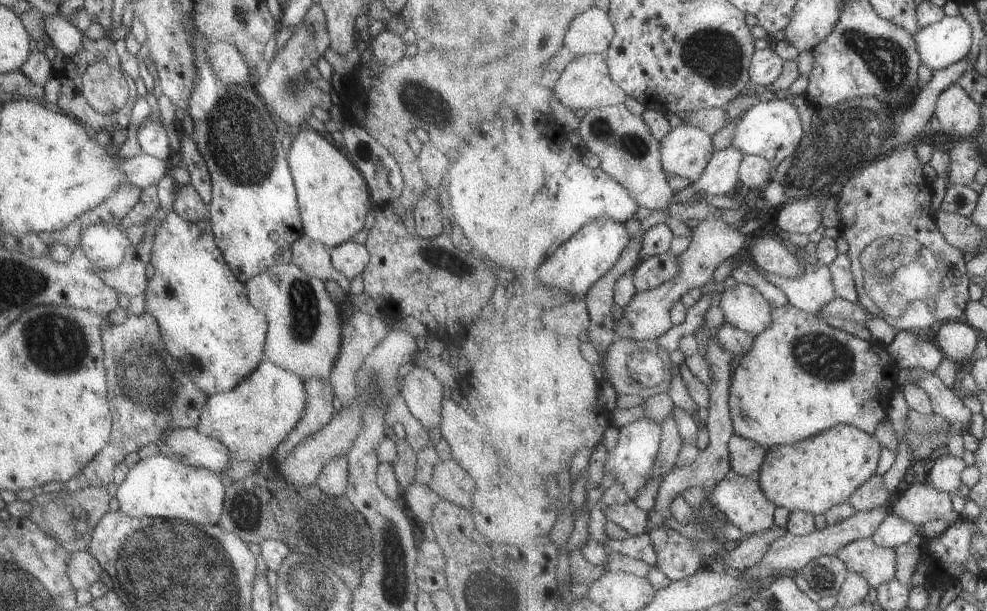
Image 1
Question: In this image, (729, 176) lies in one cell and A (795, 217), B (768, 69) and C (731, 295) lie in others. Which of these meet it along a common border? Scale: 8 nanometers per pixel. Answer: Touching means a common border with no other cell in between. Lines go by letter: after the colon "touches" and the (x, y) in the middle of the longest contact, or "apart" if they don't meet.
A: apart
B: apart
C: apart

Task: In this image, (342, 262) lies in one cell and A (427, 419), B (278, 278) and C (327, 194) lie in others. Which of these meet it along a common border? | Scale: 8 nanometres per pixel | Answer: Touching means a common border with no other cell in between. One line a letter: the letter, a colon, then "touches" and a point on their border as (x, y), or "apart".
A: apart
B: apart
C: touches (338, 243)

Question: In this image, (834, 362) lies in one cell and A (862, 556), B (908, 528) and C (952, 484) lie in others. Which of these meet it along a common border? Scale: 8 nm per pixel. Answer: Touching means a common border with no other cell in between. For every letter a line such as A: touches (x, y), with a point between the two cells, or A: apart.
A: apart
B: apart
C: apart

